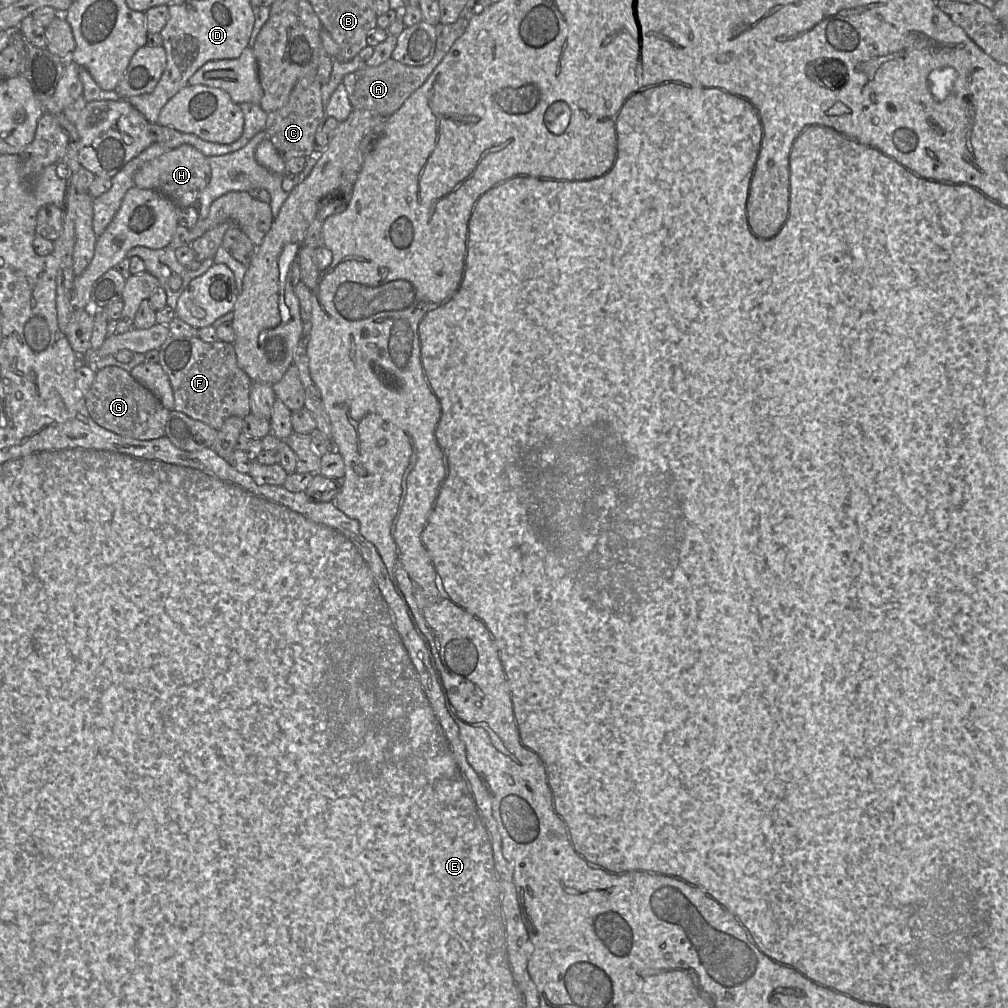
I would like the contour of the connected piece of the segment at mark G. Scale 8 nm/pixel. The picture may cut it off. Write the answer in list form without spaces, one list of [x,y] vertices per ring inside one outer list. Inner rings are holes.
[[[108,366],[96,371],[94,381],[85,395],[91,418],[102,428],[138,440],[150,440],[165,435],[170,410],[126,370]]]

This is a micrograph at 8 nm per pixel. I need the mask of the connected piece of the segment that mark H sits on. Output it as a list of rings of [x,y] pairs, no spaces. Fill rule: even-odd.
[[[183,144],[144,163],[135,172],[134,185],[161,193],[181,209],[189,207],[198,202],[200,193],[211,179],[208,158],[195,147]]]

